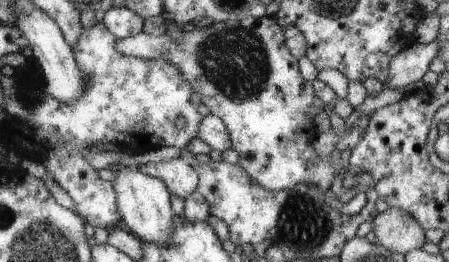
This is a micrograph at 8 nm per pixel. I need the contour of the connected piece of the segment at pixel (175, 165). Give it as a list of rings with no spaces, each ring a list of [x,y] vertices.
[[[185,158],[149,162],[137,167],[143,174],[163,180],[170,194],[185,200],[189,194],[195,192],[199,178],[195,169],[188,164]]]

